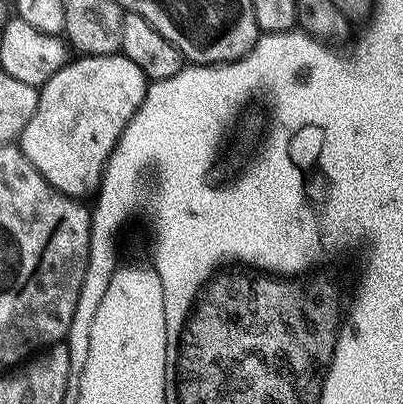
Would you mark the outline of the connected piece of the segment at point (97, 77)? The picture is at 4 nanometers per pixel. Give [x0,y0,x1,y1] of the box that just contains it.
[19,53,146,199]

